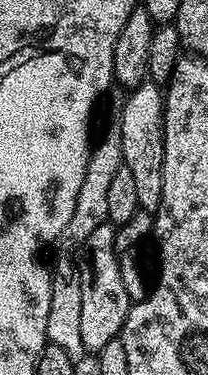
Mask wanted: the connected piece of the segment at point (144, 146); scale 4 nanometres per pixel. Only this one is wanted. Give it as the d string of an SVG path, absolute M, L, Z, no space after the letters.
M153 81L140 83L128 92L121 107L121 158L135 180L139 208L156 212L163 193L163 153L165 152L165 96Z

